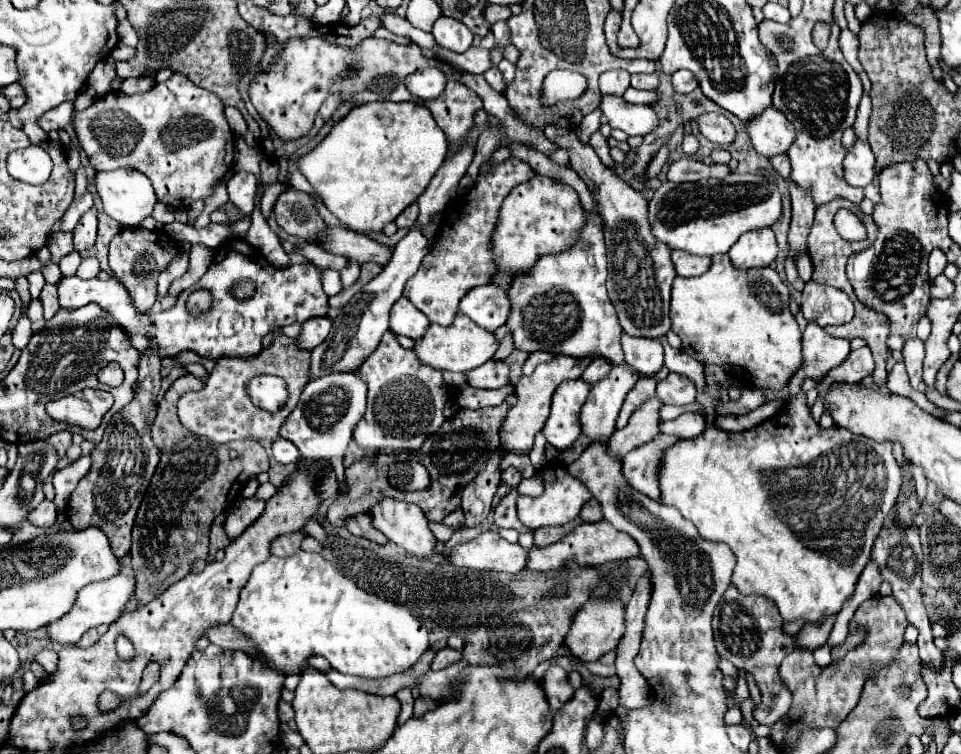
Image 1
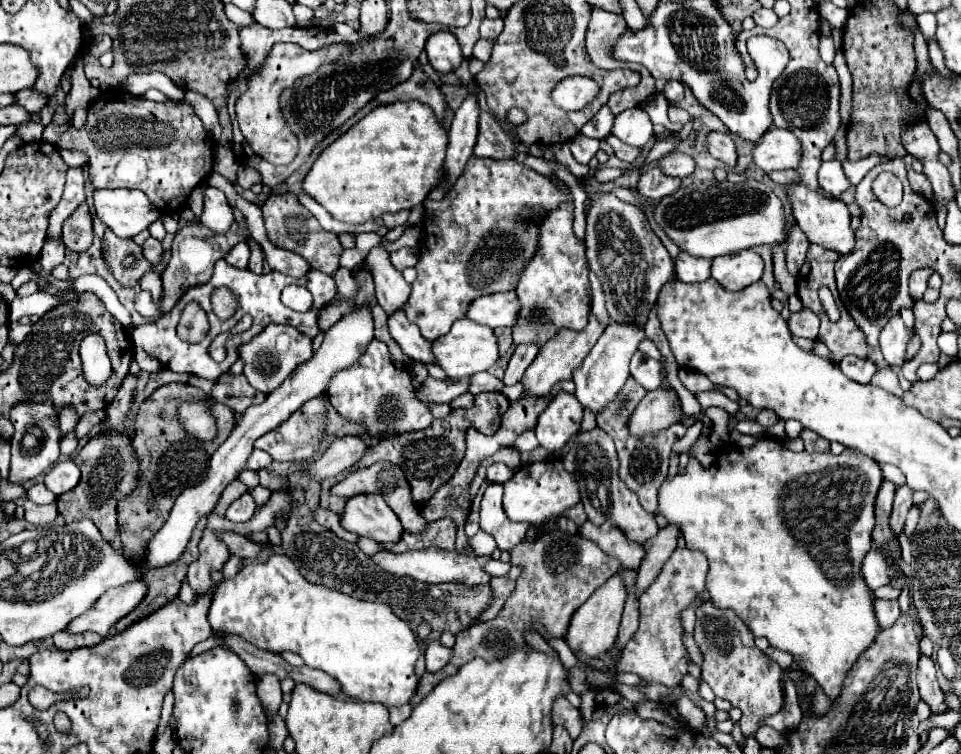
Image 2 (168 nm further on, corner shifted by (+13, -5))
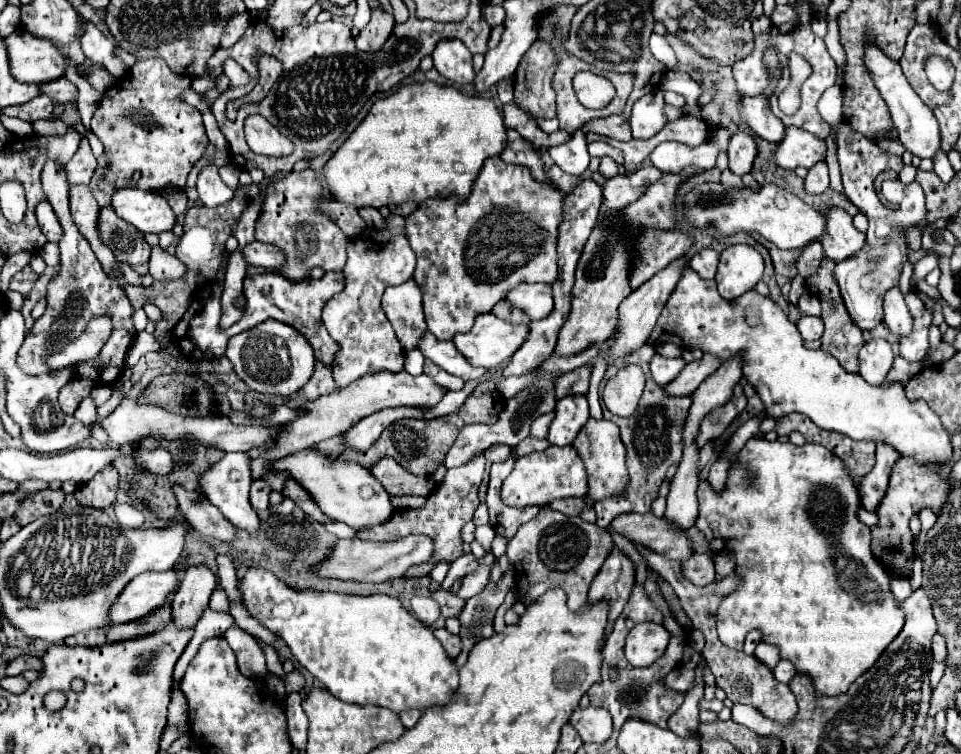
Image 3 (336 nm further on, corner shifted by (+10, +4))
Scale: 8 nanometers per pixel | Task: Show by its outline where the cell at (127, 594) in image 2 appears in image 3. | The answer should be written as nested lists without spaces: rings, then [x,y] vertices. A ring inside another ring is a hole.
[[[175,570],[139,574],[127,584],[117,602],[111,606],[111,622],[127,624],[149,616],[167,604],[169,596],[179,590],[179,582],[181,576]]]

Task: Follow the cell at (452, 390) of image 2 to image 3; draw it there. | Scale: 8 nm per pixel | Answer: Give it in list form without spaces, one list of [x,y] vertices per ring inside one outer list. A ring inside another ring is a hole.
[[[371,372],[367,376],[361,376],[359,380],[355,380],[355,384],[349,384],[347,388],[337,388],[335,392],[331,392],[327,396],[319,396],[317,400],[305,402],[299,408],[295,408],[295,412],[299,416],[279,428],[279,436],[277,436],[275,444],[269,448],[269,452],[261,452],[261,456],[251,460],[251,478],[253,480],[265,478],[269,468],[279,458],[293,454],[297,450],[309,448],[321,440],[339,436],[347,428],[351,428],[351,424],[359,422],[361,418],[365,418],[373,412],[379,412],[379,410],[391,408],[391,406],[425,406],[425,404],[435,406],[443,398],[445,392],[447,392],[445,388],[437,386],[425,374],[411,376],[407,372]]]

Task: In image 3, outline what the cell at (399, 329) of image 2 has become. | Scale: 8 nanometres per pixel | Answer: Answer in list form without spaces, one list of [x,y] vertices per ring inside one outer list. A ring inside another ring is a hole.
[[[425,332],[419,346],[421,346],[421,352],[425,358],[433,360],[437,366],[441,366],[449,374],[461,378],[463,382],[477,380],[489,372],[487,368],[475,368],[475,366],[467,364],[465,356],[461,356],[461,352],[455,348],[453,342],[435,340],[435,336],[431,336],[431,332]]]

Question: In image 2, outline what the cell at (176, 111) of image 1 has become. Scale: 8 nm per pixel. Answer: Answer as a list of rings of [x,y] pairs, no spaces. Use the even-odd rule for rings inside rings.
[[[124,89],[104,91],[92,105],[88,107],[86,125],[76,129],[70,127],[56,143],[62,149],[76,149],[88,157],[88,173],[90,181],[96,189],[108,187],[126,187],[140,189],[144,195],[160,209],[160,213],[176,213],[192,189],[202,183],[214,169],[214,141],[206,133],[200,117],[194,113],[194,107],[188,101],[146,101],[126,93]]]

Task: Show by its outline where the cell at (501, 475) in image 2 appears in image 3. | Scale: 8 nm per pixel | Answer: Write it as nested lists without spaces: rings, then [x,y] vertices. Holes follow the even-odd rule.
[[[495,444],[495,446],[491,446],[491,448],[487,448],[487,452],[485,452],[485,458],[489,460],[489,462],[505,462],[505,458],[509,458],[509,454],[511,454],[511,448],[507,448],[505,444]]]

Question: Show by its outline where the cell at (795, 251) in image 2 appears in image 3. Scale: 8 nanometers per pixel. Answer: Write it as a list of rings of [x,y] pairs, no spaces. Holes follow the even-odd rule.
[[[811,242],[809,246],[803,248],[803,254],[799,256],[797,260],[797,270],[799,270],[799,276],[801,278],[809,278],[813,276],[813,272],[817,272],[821,260],[823,260],[825,252],[823,252],[823,246],[819,242]]]

